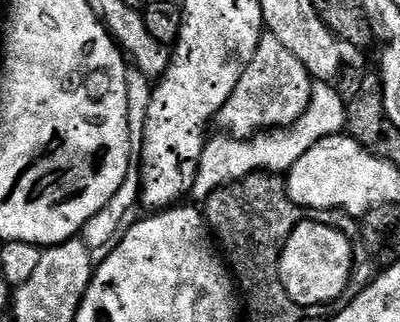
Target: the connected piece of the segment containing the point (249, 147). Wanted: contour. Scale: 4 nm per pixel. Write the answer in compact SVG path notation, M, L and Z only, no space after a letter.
M317 82L313 86L313 97L304 114L297 120L292 128L284 130L269 130L264 134L258 134L252 139L238 140L236 138L221 138L225 140L210 139L206 143L201 159L197 161L197 177L193 183L192 195L198 196L201 202L209 199L216 188L226 188L237 180L247 178L256 172L272 172L274 174L288 173L315 142L319 142L328 136L336 136L346 131L345 105L339 93L333 89L329 82Z

